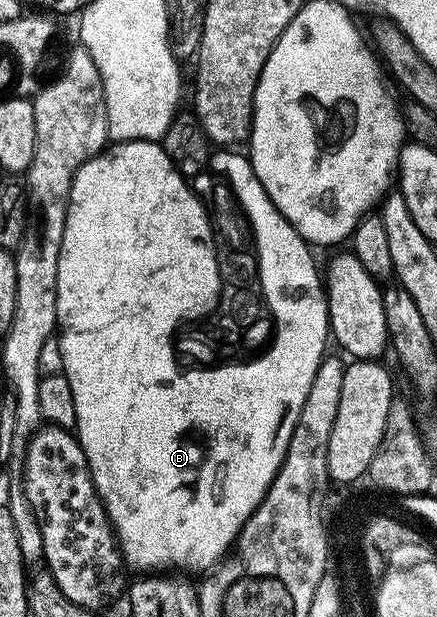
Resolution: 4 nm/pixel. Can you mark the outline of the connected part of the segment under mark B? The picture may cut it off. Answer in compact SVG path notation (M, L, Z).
M118 142L118 143L115 143L115 144L112 144L112 145L109 145L109 146L108 146L108 147L107 147L107 148L105 148L105 149L103 149L103 150L101 150L101 151L100 151L100 153L98 153L98 154L96 154L96 155L95 155L95 156L93 156L93 157L92 157L92 158L88 158L88 159L87 159L87 160L85 160L85 162L83 162L83 164L82 164L82 165L81 165L81 166L80 166L80 167L79 167L79 168L78 168L78 172L77 172L77 173L76 173L76 175L75 175L75 176L74 176L74 180L73 180L73 181L72 181L72 187L71 187L71 188L70 188L70 192L69 192L69 193L68 193L68 211L67 211L67 212L66 212L66 220L65 220L65 221L64 221L64 231L63 231L63 232L62 232L62 244L61 244L61 245L60 245L60 251L59 251L59 252L58 252L58 280L57 280L57 281L56 281L56 330L57 330L57 331L58 331L58 337L59 337L59 339L60 339L60 347L61 347L61 348L62 348L62 364L63 364L63 365L64 365L64 368L63 368L63 371L62 371L62 372L63 372L63 374L64 374L64 375L65 375L65 376L66 376L66 380L67 380L67 381L68 381L68 383L69 383L69 384L70 384L70 392L74 392L74 412L75 412L75 413L76 413L76 428L75 428L75 431L74 431L74 433L75 433L75 435L76 435L76 438L77 438L77 440L79 440L79 441L80 441L80 447L81 447L81 448L82 448L82 452L83 452L83 453L84 453L84 455L85 455L85 456L86 456L86 460L87 460L87 461L88 461L88 467L89 467L89 468L90 468L90 472L91 472L91 473L92 473L92 482L93 482L93 483L94 483L94 484L95 484L95 485L96 485L96 491L97 491L97 492L98 492L98 496L99 496L99 497L100 497L100 498L101 498L101 500L102 500L102 501L104 501L104 507L105 507L105 508L106 508L106 512L107 512L107 513L108 513L108 519L109 519L109 520L111 520L111 522L112 522L112 529L113 529L113 530L115 530L115 532L116 532L116 541L117 541L117 543L118 543L118 545L119 545L119 548L120 548L120 552L121 552L121 554L123 554L123 555L124 555L124 560L125 560L125 563L127 563L127 565L128 565L128 566L129 566L129 567L132 567L132 566L137 566L137 568L138 568L138 569L140 569L140 572L146 572L146 571L149 571L149 570L160 570L160 569L163 569L163 568L176 568L176 567L172 567L172 566L182 566L182 567L184 567L184 568L188 568L188 569L190 569L190 570L200 570L200 571L199 571L199 572L208 572L208 571L211 571L211 569L212 569L212 567L213 567L213 566L215 566L215 565L216 565L216 563L217 563L217 562L219 562L219 561L220 561L220 559L221 559L221 558L223 558L223 557L224 557L224 555L225 555L225 554L227 554L227 553L229 553L229 551L231 551L231 550L232 550L232 549L233 549L233 546L234 546L234 543L235 543L235 541L236 541L236 539L237 539L237 538L239 538L239 537L240 537L240 529L241 529L241 528L243 528L243 526L244 526L244 525L245 525L245 524L246 524L246 520L250 520L250 516L251 516L251 515L252 515L252 513L254 513L254 511L256 511L256 510L257 510L257 509L258 509L258 507L260 507L260 505L261 505L261 504L262 504L262 500L263 500L263 499L264 499L264 497L265 497L265 496L266 496L266 492L267 492L267 491L268 491L268 489L269 489L269 488L270 488L270 484L271 484L271 483L272 483L272 481L273 481L273 480L274 480L274 476L275 476L275 475L276 475L276 473L277 473L277 472L278 472L278 468L279 468L279 467L280 467L280 465L281 465L281 464L282 464L282 460L283 460L283 459L284 459L284 457L285 457L285 456L286 456L286 448L287 448L287 447L288 447L288 445L289 445L289 444L290 444L290 436L291 436L291 435L292 435L292 433L293 433L293 432L294 432L294 424L298 424L298 412L302 412L302 404L306 404L306 396L307 396L307 394L308 394L308 393L309 393L309 392L310 392L310 384L314 384L314 372L318 372L318 368L319 368L319 367L320 367L320 362L321 362L321 361L322 361L322 359L323 359L323 358L324 358L324 357L326 357L326 351L327 351L327 350L324 350L324 349L326 349L326 348L327 348L327 346L328 346L328 342L329 342L329 346L330 346L330 331L329 331L329 329L328 329L328 298L327 298L327 296L326 296L326 295L324 295L324 284L323 284L323 281L322 281L322 270L321 270L321 267L319 267L319 268L318 268L318 267L316 267L316 258L315 258L315 256L314 256L314 255L312 255L312 253L314 253L314 250L313 250L313 247L312 247L312 246L311 246L311 245L309 245L309 243L307 243L307 242L305 242L305 241L304 241L304 238L303 238L303 237L302 237L302 236L298 236L298 232L294 232L294 228L293 228L293 227L292 227L292 225L291 225L291 224L290 224L290 220L286 220L286 216L282 216L282 212L278 212L278 208L274 208L274 200L270 200L270 196L266 196L266 188L262 188L262 180L258 180L258 176L257 176L257 175L256 175L256 173L255 173L255 172L254 172L254 168L253 168L253 167L252 167L252 160L251 160L251 158L249 158L249 157L248 157L248 155L247 155L247 153L244 153L244 152L240 152L240 154L232 154L232 153L236 153L236 152L233 152L233 151L232 151L232 150L231 150L231 149L228 149L228 148L220 148L220 149L217 149L217 150L216 150L216 151L215 151L215 153L213 153L213 155L212 155L212 157L211 157L211 159L210 159L210 170L211 170L211 173L213 173L213 172L214 172L214 173L216 173L216 174L224 174L224 178L225 178L225 180L226 180L226 181L228 181L228 186L196 186L196 185L200 185L200 184L189 184L189 183L188 183L188 182L187 182L187 181L186 181L186 179L184 179L184 177L182 177L182 176L181 176L181 174L179 174L179 173L178 173L178 172L177 172L177 171L176 171L176 169L175 169L175 168L174 168L174 164L173 164L173 163L172 163L172 161L171 161L171 160L170 160L170 156L166 156L166 152L165 152L165 151L164 151L164 148L163 148L163 145L161 145L161 143L160 143L160 142Z

